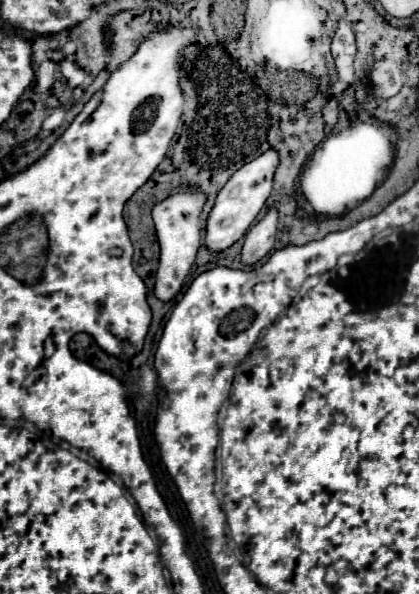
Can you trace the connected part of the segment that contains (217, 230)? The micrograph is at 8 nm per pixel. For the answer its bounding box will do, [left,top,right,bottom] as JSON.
[205,151,277,253]

